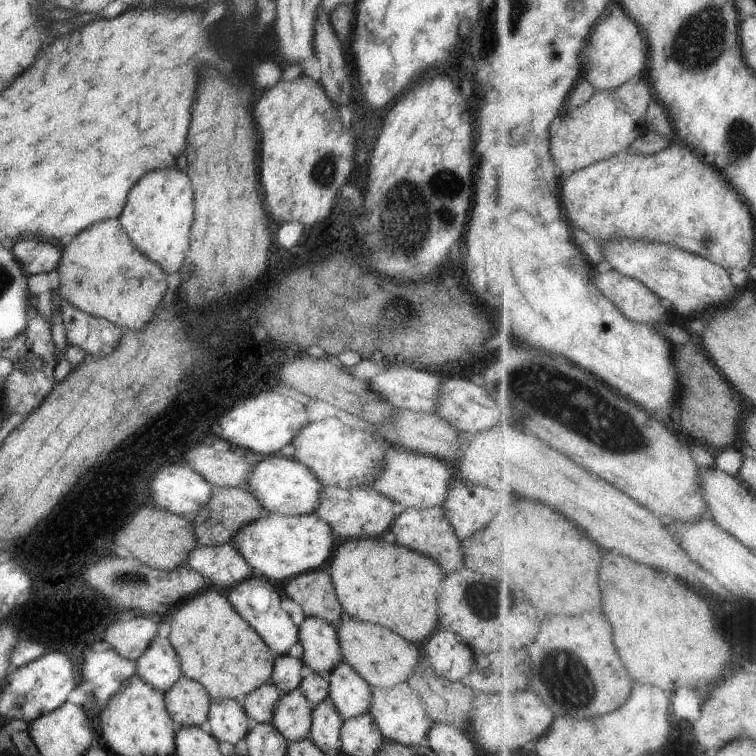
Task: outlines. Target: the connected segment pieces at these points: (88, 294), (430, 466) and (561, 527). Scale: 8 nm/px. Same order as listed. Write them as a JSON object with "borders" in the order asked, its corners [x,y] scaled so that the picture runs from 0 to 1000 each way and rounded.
{"borders":[[[[159,288],[127,294],[95,315],[95,320],[87,320],[75,360],[79,370],[75,385],[82,396],[103,410],[138,421],[163,437],[190,434],[222,384],[220,360],[193,336],[180,331],[161,302]]],[[[520,591],[508,601],[507,627],[503,627],[488,644],[537,671],[574,672],[587,667],[595,648],[595,635],[601,631],[598,620],[589,610],[530,591]]],[[[688,661],[677,680],[664,675],[643,701],[635,698],[610,721],[614,750],[643,765],[656,765],[656,754],[664,754],[664,765],[672,765],[675,754],[675,765],[698,780],[706,802],[714,802],[722,812],[770,815],[799,804],[794,720],[759,688],[720,664]]]]}

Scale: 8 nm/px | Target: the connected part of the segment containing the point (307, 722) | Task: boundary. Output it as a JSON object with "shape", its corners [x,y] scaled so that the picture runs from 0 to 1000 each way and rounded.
{"shape":[[[389,910],[386,915],[370,921],[358,956],[382,983],[405,978],[413,960],[411,944],[415,935],[401,915]]]}

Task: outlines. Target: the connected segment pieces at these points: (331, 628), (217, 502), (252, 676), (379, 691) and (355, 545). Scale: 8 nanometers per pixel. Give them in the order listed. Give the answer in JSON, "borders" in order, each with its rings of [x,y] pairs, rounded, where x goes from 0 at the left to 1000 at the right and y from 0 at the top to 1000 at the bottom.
{"borders":[[[[403,815],[401,824],[394,827],[394,849],[401,856],[401,877],[421,892],[434,894],[450,876],[455,874],[444,829],[426,817]]],[[[284,644],[278,664],[270,667],[270,669],[259,677],[259,681],[253,684],[257,692],[257,712],[259,712],[259,720],[262,724],[302,720],[307,717],[310,706],[312,706],[320,696],[325,696],[325,693],[341,688],[343,684],[349,680],[352,680],[351,672],[347,672],[347,667],[341,664],[341,659],[336,659],[336,656],[321,644]]],[[[276,776],[267,780],[262,788],[253,788],[235,799],[222,811],[226,836],[222,840],[225,852],[230,856],[238,872],[238,884],[242,894],[263,902],[275,914],[282,927],[313,925],[325,919],[347,905],[357,903],[357,894],[362,886],[366,866],[349,849],[348,844],[332,829],[328,823],[310,807],[304,795],[298,790],[298,783]]],[[[534,901],[521,910],[503,910],[492,907],[492,934],[487,944],[500,959],[509,979],[526,981],[534,987],[557,987],[562,984],[563,971],[569,960],[574,958],[561,939],[560,930],[552,915]]],[[[466,712],[448,716],[440,726],[439,735],[431,747],[437,759],[443,786],[456,812],[463,817],[479,820],[489,825],[503,827],[532,841],[540,849],[558,852],[579,831],[579,786],[583,780],[587,754],[577,749],[571,738],[561,738],[556,730],[537,728],[524,720],[511,720],[500,712]]]]}

